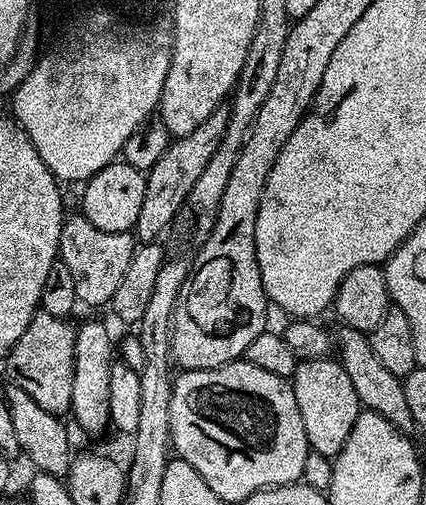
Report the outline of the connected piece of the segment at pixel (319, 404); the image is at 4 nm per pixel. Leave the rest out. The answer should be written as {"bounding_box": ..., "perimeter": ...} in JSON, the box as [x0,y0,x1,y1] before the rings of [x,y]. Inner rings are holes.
{"bounding_box":[290,357,362,459],"perimeter":[[[317,357],[301,360],[290,378],[290,384],[294,399],[298,399],[298,411],[302,415],[302,427],[306,427],[309,450],[335,459],[342,447],[346,447],[346,439],[350,439],[354,423],[362,411],[354,383],[350,383],[350,375],[346,375],[339,360]]]}

